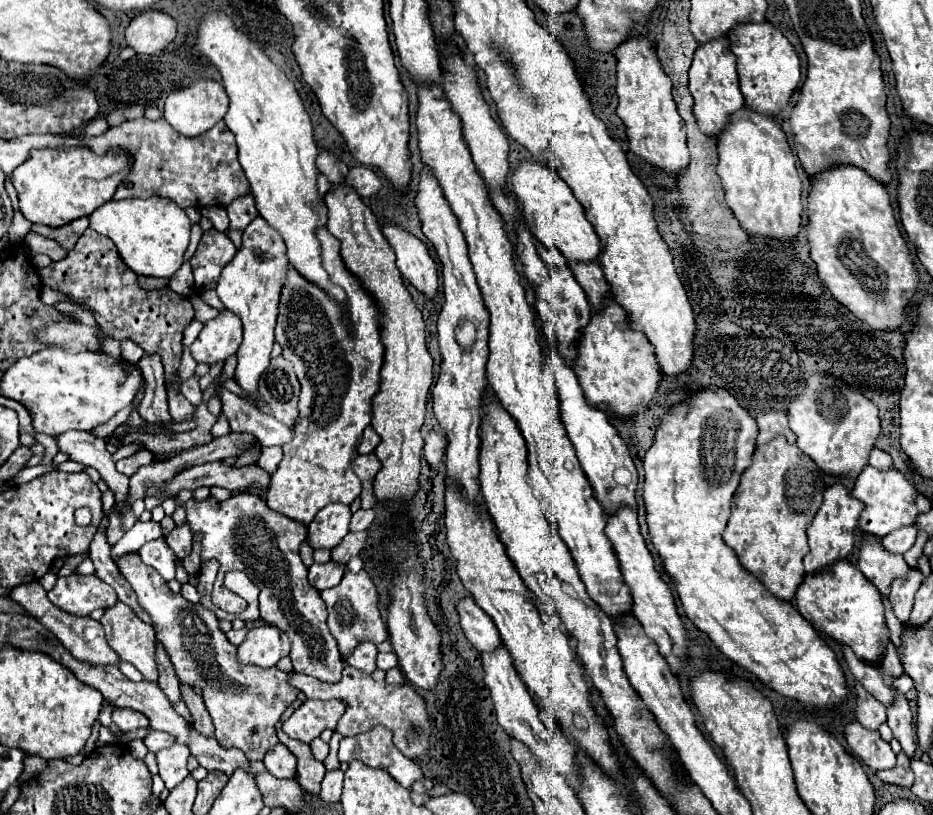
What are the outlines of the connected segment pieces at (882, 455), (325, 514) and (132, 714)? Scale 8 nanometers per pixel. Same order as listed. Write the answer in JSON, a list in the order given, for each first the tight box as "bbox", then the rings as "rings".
[{"bbox":[870,448,892,472],"rings":[[[874,448],[872,454],[870,454],[870,466],[874,466],[874,468],[878,468],[878,470],[884,472],[884,470],[892,468],[892,458],[890,458],[886,452]]]},{"bbox":[308,504,352,550],"rings":[[[328,504],[308,524],[308,544],[314,550],[336,548],[342,542],[342,538],[348,534],[350,518],[352,518],[352,512],[346,504]]]},{"bbox":[112,708,148,730],"rings":[[[116,708],[112,712],[112,722],[120,730],[138,730],[138,728],[148,728],[148,718],[142,712],[128,710],[128,708]]]}]

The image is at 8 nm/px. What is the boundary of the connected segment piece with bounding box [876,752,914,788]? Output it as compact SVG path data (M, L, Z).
M902 752L898 754L898 762L894 768L880 770L880 772L876 772L876 776L886 784L896 784L896 786L904 786L904 788L910 788L914 784L914 772L910 768L910 760Z

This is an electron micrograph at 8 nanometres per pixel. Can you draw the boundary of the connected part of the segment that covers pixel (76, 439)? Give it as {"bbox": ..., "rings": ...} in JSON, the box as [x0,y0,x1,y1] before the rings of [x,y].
{"bbox":[56,432,136,530],"rings":[[[66,432],[64,436],[56,438],[60,452],[68,454],[70,460],[76,460],[84,466],[92,466],[100,472],[100,478],[108,484],[114,492],[114,510],[120,516],[122,530],[130,530],[136,524],[136,516],[128,504],[128,482],[130,478],[120,474],[114,466],[110,452],[106,450],[106,442],[96,438],[92,432]]]}

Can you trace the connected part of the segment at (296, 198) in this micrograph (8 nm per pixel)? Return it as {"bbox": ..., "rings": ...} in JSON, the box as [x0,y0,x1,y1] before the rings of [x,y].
{"bbox":[198,12,346,304],"rings":[[[212,12],[202,20],[202,24],[198,28],[198,50],[204,56],[208,56],[210,62],[222,74],[222,82],[224,82],[226,94],[230,98],[230,108],[224,116],[224,122],[236,136],[238,160],[240,160],[240,164],[246,172],[246,178],[250,182],[258,214],[272,228],[276,228],[278,234],[282,236],[282,240],[288,248],[286,256],[288,256],[288,262],[292,264],[292,268],[296,268],[314,286],[328,292],[328,296],[332,296],[332,300],[344,304],[346,294],[342,292],[340,286],[330,282],[328,272],[322,268],[320,240],[316,236],[316,230],[326,226],[328,208],[326,208],[324,200],[318,196],[318,186],[316,186],[318,168],[316,168],[314,160],[318,156],[318,148],[316,148],[314,138],[312,138],[312,124],[310,124],[310,118],[304,110],[304,104],[302,104],[294,84],[284,76],[284,72],[280,68],[276,70],[276,66],[268,58],[264,58],[264,52],[260,52],[260,48],[256,48],[256,44],[250,42],[248,36],[238,32],[234,28],[232,20],[222,12]]]}

